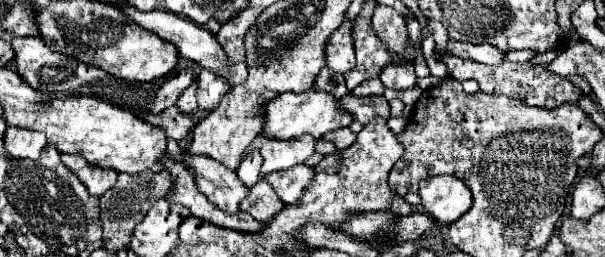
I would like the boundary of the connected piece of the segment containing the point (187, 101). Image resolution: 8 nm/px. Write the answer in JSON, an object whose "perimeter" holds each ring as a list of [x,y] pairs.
{"perimeter":[[[193,81],[193,83],[191,83],[191,87],[189,87],[189,89],[185,89],[185,93],[179,97],[177,107],[179,107],[183,113],[193,113],[193,111],[197,109],[195,91],[197,91],[197,85],[195,85],[195,81]]]}

